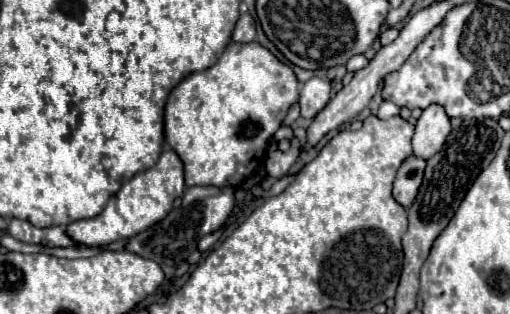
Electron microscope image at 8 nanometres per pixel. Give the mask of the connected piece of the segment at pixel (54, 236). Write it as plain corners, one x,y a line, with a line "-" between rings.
46,227
46,245
48,247
66,247
66,245
72,245
72,241
64,233
64,227

